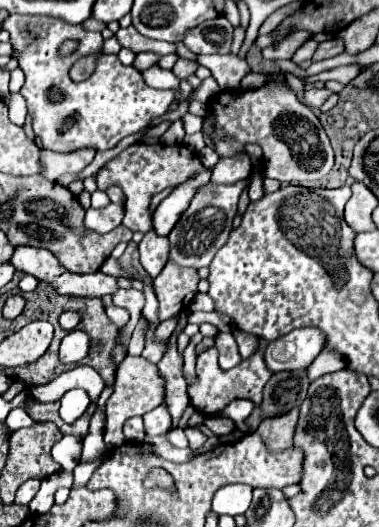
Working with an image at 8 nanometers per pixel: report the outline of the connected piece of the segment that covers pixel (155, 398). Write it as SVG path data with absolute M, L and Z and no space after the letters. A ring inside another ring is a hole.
M128 356L116 372L116 388L114 388L114 394L108 398L108 406L106 406L106 424L103 436L106 446L121 446L126 441L123 434L123 425L126 420L132 416L144 416L146 412L160 406L164 400L162 394L164 392L160 390L160 376L158 376L156 364L144 360L142 356L138 356L138 358Z

